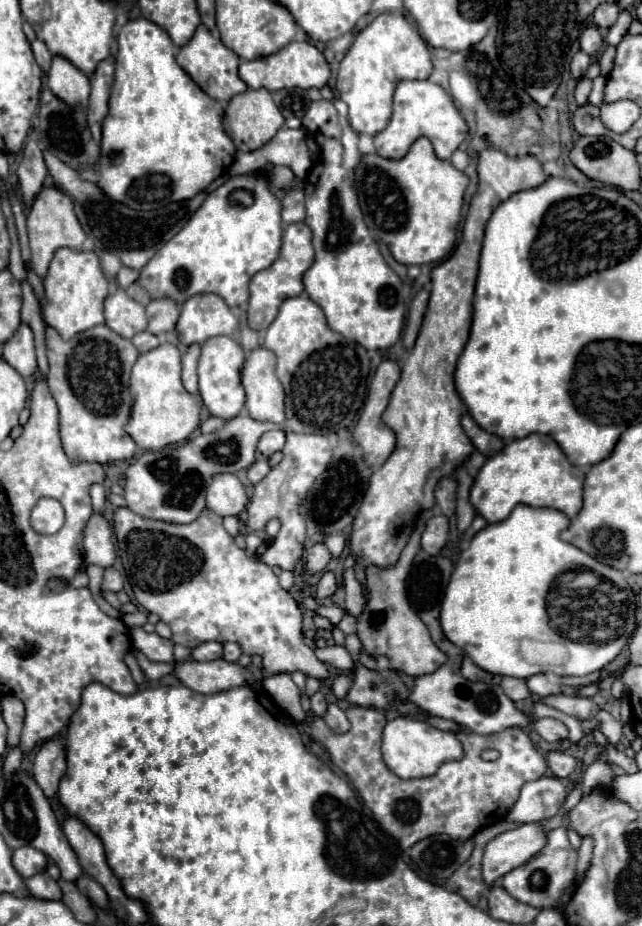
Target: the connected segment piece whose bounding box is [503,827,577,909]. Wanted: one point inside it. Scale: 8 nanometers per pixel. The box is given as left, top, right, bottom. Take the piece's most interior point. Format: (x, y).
(540, 882)

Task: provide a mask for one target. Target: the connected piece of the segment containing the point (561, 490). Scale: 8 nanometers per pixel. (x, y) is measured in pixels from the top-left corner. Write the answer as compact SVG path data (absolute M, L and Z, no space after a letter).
M533 433L507 443L503 451L485 461L473 483L471 503L489 523L503 521L519 503L529 507L557 509L567 517L575 517L581 511L583 481L583 469L571 465L561 447L549 435Z

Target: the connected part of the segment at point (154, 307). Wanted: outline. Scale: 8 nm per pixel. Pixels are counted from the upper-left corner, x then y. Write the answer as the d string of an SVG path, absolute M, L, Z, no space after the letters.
M159 297L149 301L147 305L147 319L149 319L149 331L153 335L161 335L175 329L177 317L179 317L179 305L171 297Z

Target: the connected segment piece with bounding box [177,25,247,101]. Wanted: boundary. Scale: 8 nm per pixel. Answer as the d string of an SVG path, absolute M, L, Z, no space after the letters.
M201 25L195 33L195 37L181 47L179 55L177 55L177 63L185 69L185 73L189 73L189 77L213 99L217 101L229 101L231 97L235 97L237 93L243 93L247 89L247 85L239 79L237 75L237 67L239 67L239 57L227 49L219 39L215 39L211 35L211 31Z

